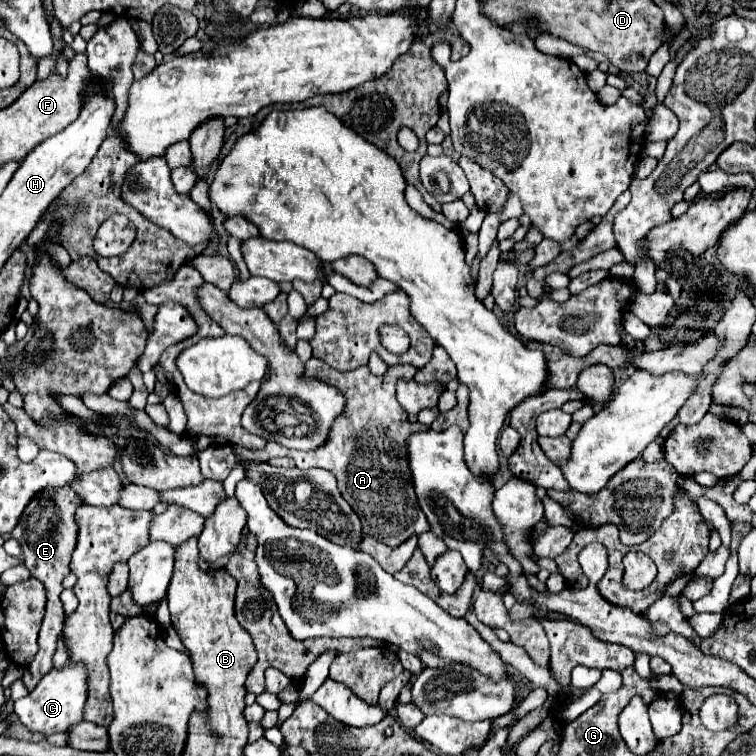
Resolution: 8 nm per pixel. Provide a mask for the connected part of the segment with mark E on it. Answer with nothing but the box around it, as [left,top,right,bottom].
[12,489,82,691]

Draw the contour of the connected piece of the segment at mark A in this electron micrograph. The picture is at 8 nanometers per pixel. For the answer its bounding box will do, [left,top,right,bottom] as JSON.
[232,357,428,547]

